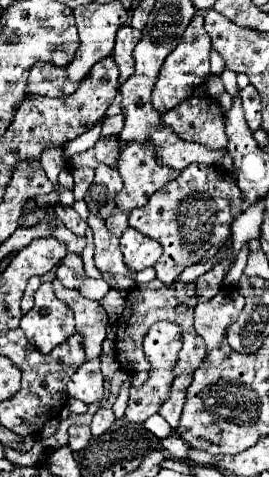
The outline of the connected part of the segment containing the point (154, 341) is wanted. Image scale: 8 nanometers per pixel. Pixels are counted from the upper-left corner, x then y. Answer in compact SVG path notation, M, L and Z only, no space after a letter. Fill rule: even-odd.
M156 321L146 333L142 349L144 349L146 361L152 365L152 369L148 371L148 379L140 387L130 387L130 401L128 401L128 409L126 409L126 419L132 423L144 423L150 415L158 413L160 405L170 395L170 387L174 381L174 363L178 361L178 351L182 349L180 325L176 325L172 321Z

